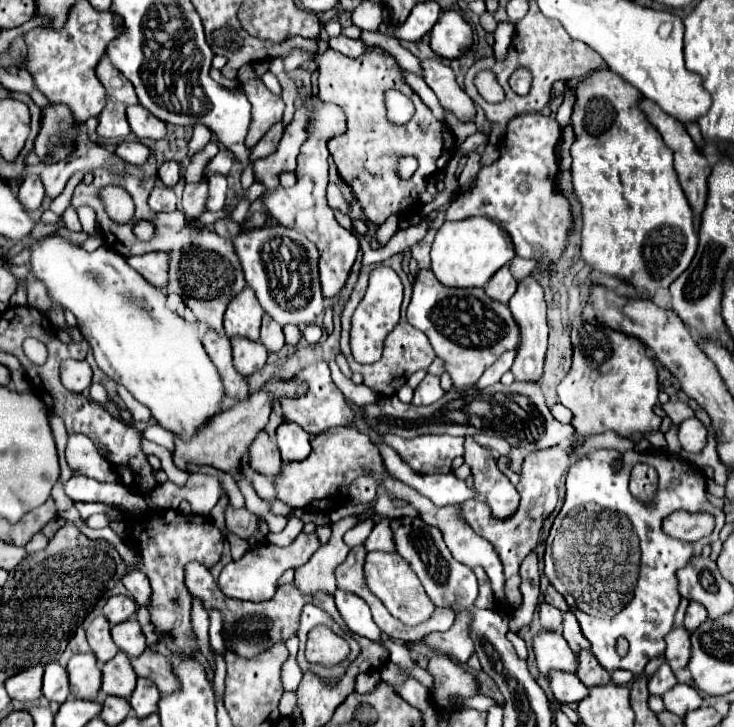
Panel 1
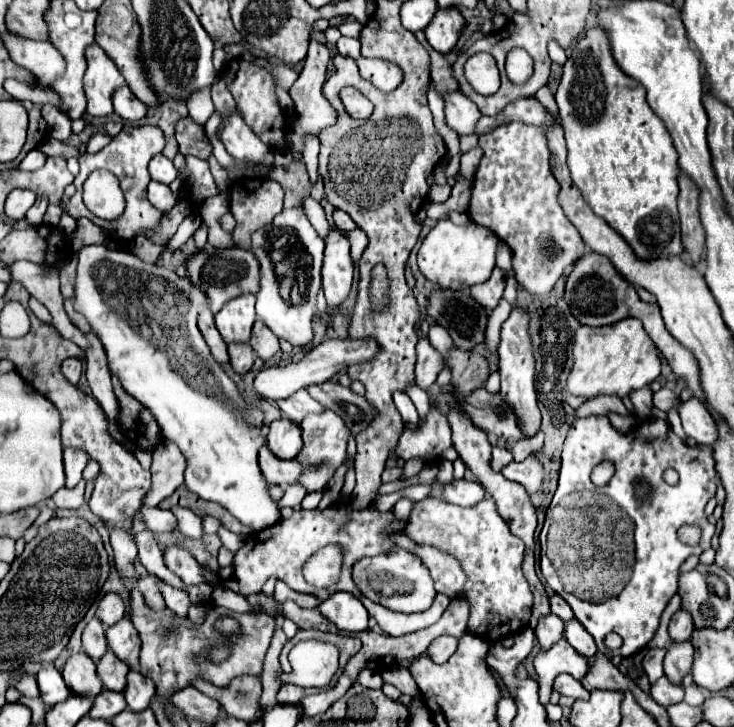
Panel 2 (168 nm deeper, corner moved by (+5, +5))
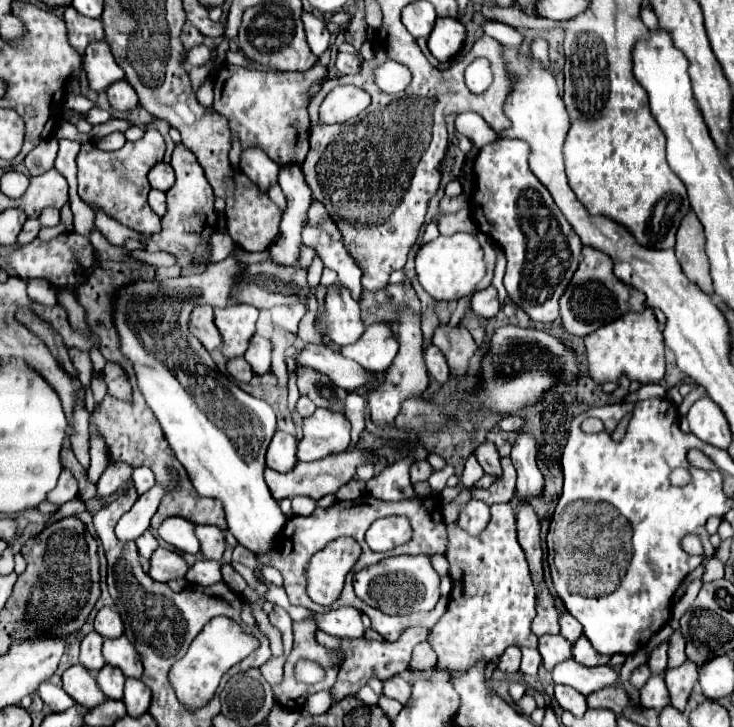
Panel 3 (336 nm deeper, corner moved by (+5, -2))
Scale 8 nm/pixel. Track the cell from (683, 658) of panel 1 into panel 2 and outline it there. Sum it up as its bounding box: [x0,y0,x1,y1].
[665,641,693,683]

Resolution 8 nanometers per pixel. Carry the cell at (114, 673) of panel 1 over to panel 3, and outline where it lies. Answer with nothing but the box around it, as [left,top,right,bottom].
[95,666,125,700]

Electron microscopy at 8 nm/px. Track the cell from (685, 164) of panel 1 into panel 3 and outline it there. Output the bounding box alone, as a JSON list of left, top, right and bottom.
[675,212,713,294]

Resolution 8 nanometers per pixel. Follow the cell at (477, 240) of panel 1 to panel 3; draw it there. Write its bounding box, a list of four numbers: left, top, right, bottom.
[415,232,487,300]

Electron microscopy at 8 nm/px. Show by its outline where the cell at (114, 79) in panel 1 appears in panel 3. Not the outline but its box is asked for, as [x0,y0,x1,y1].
[83,40,123,92]

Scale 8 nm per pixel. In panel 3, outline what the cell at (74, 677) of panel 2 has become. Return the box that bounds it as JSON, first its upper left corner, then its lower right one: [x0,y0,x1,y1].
[63,664,105,708]

